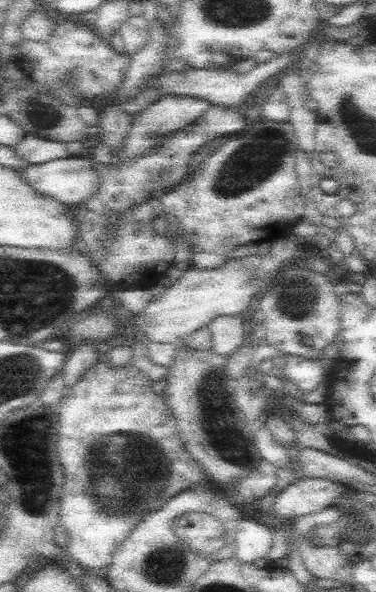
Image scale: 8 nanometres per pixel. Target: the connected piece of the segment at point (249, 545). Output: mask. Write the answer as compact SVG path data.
M241 519L236 531L236 554L241 564L253 564L256 559L265 558L271 550L273 529L269 525Z

